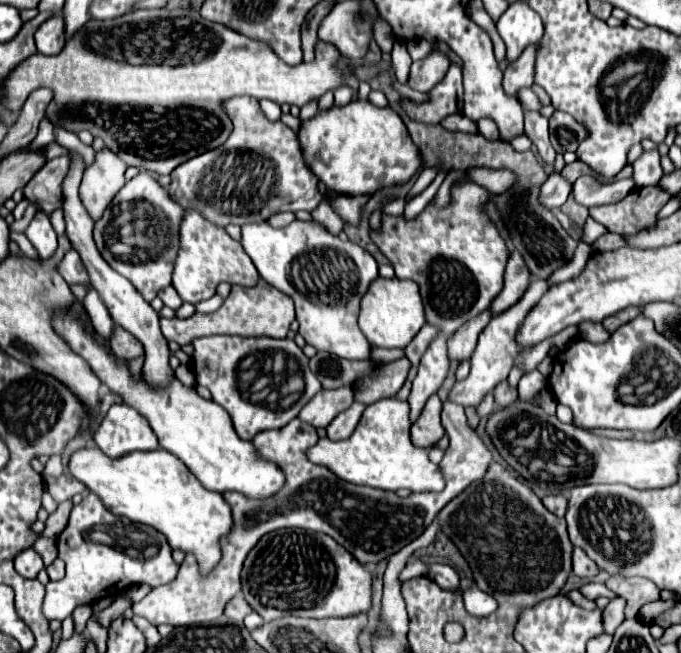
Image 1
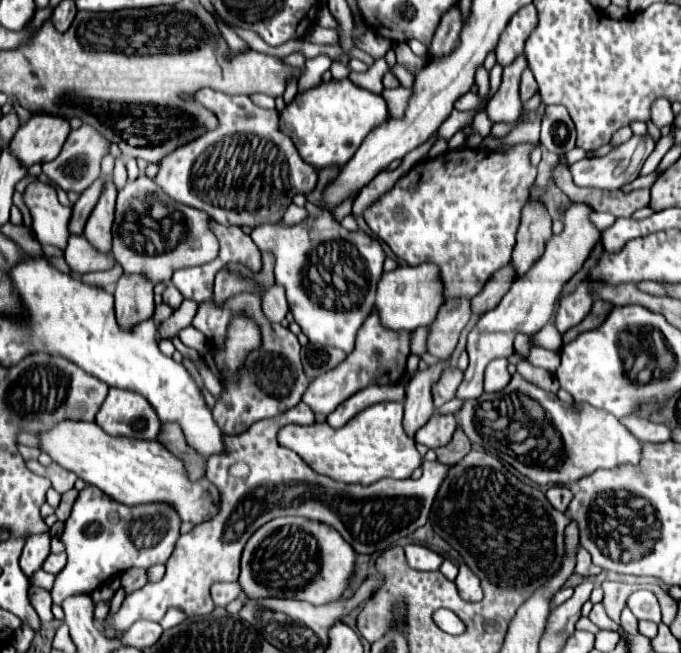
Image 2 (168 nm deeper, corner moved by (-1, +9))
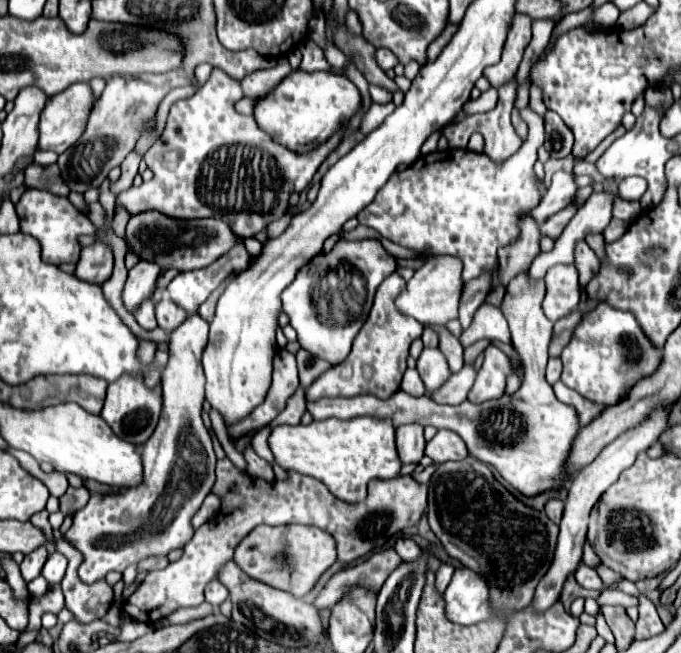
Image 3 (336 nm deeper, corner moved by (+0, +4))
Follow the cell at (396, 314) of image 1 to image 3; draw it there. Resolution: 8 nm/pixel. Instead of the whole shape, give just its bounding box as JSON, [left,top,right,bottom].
[396,256,462,326]

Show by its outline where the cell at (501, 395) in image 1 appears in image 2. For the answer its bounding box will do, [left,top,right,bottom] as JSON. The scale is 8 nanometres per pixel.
[485,357,511,393]

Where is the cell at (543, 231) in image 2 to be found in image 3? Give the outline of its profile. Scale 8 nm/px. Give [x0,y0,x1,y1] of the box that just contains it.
[530,172,578,224]

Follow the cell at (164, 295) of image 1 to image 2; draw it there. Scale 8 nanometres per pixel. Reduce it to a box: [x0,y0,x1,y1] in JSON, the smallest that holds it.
[163,283,183,307]

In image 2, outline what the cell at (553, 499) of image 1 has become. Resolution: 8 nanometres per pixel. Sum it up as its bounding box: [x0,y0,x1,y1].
[547,485,573,513]

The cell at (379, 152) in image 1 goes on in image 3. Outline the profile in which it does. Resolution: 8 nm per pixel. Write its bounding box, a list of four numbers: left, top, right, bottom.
[254,70,362,154]

